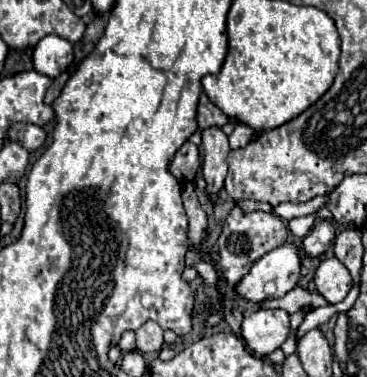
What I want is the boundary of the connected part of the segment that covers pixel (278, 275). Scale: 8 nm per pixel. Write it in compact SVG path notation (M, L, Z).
M284 242L264 254L236 286L236 292L250 302L264 302L268 298L282 298L290 292L302 274L300 246Z

